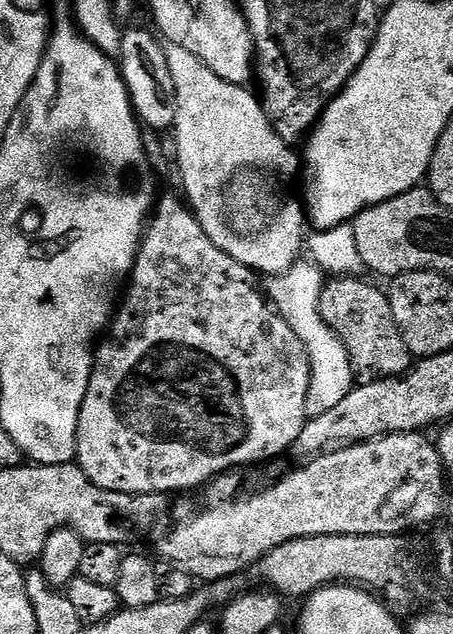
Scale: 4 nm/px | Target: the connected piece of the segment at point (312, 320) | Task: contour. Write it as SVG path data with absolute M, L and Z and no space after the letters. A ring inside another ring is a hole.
M298 261L289 271L271 276L269 283L272 284L266 287L266 295L272 306L284 318L286 325L294 329L294 333L302 341L308 354L312 366L312 380L308 394L309 416L321 415L326 413L326 409L334 409L334 405L338 405L338 401L342 401L342 397L346 397L346 393L350 393L354 386L350 357L340 338L328 328L326 321L322 321L322 313L318 309L318 301L325 282L325 272L315 263Z

